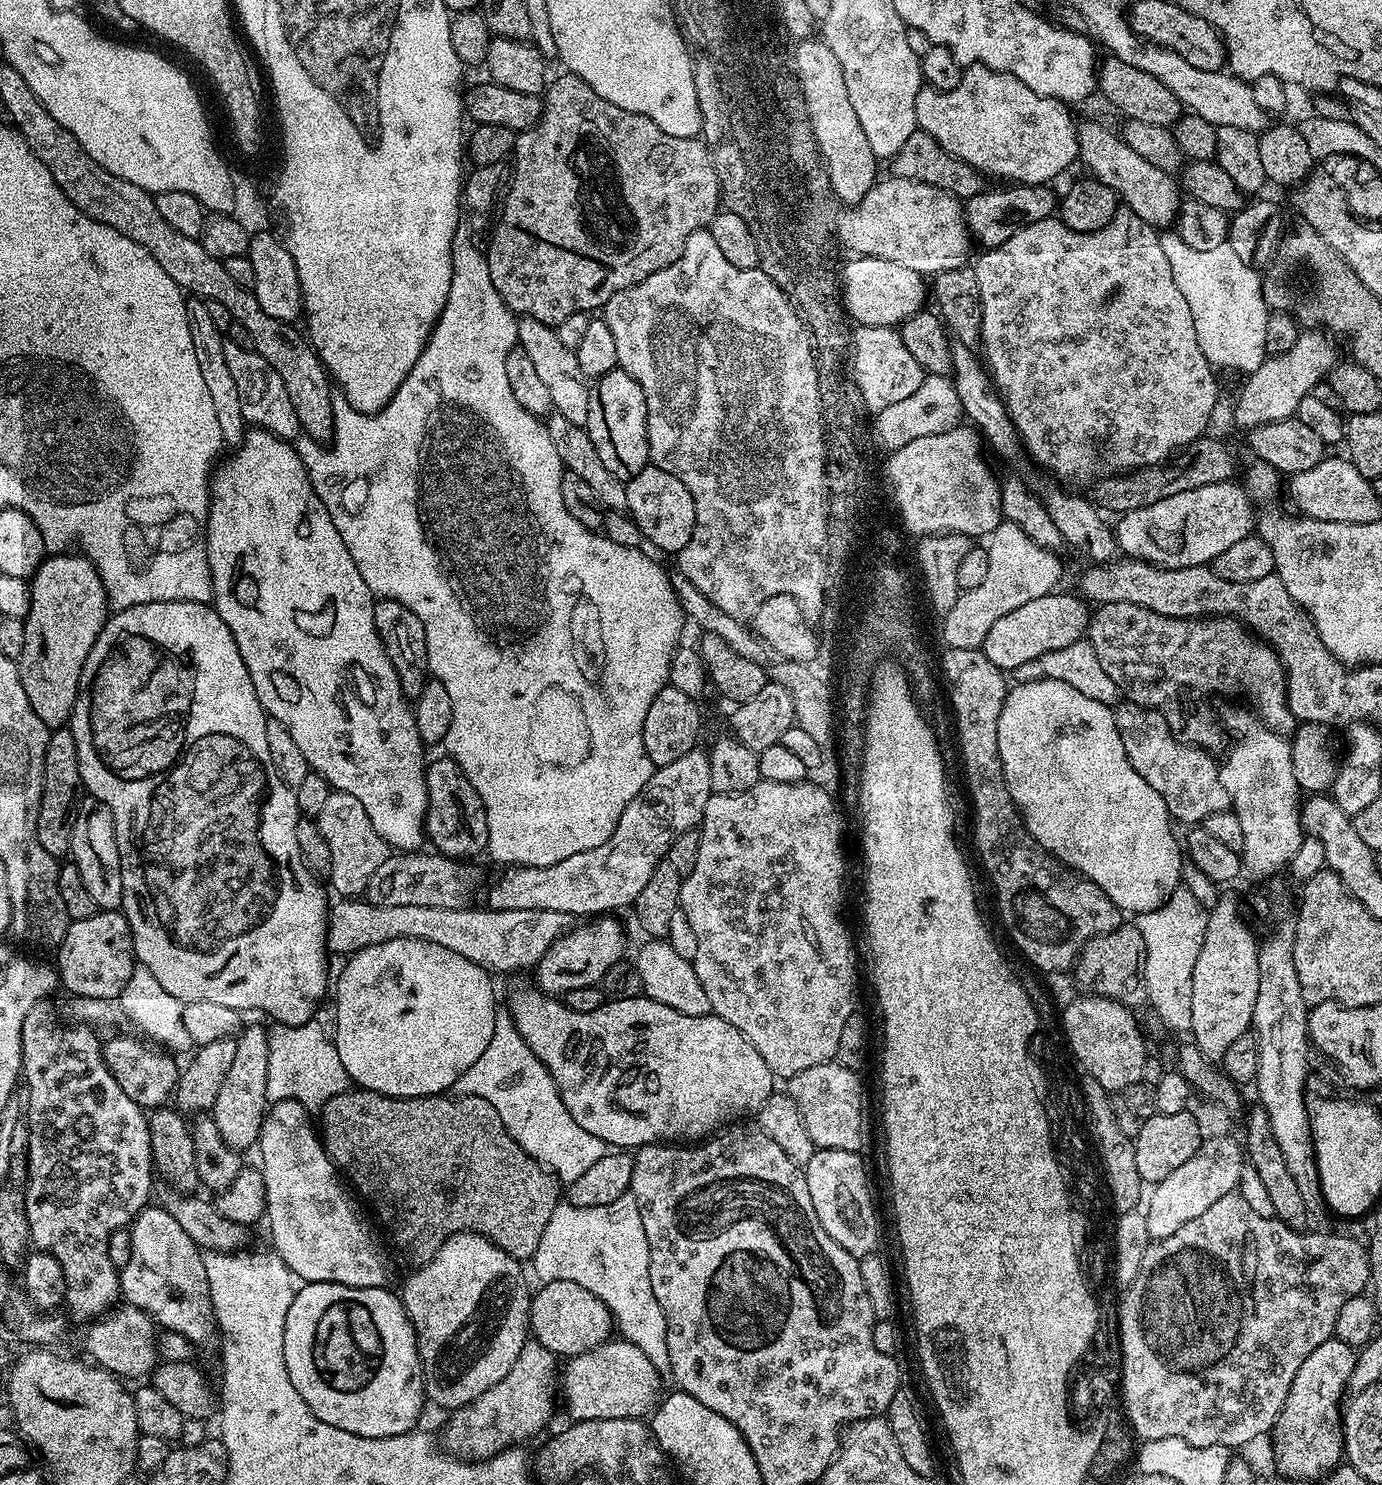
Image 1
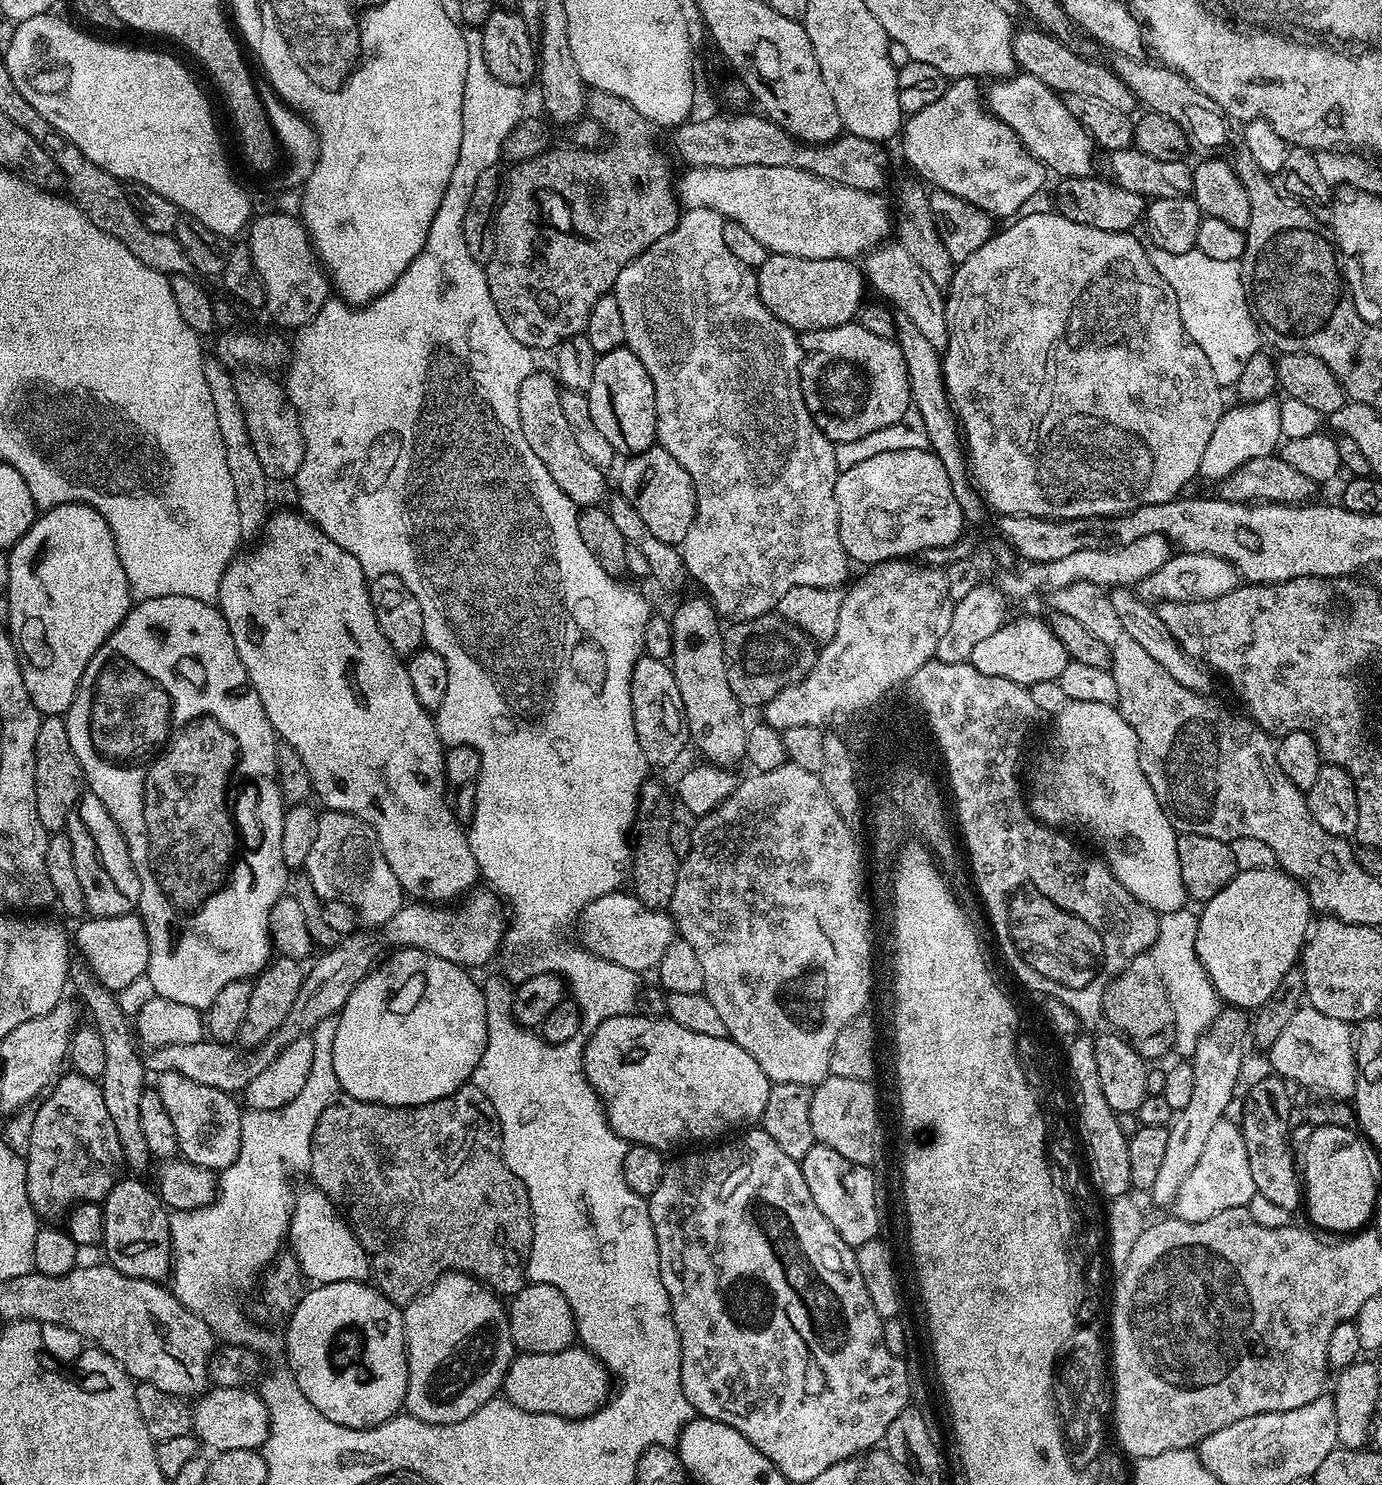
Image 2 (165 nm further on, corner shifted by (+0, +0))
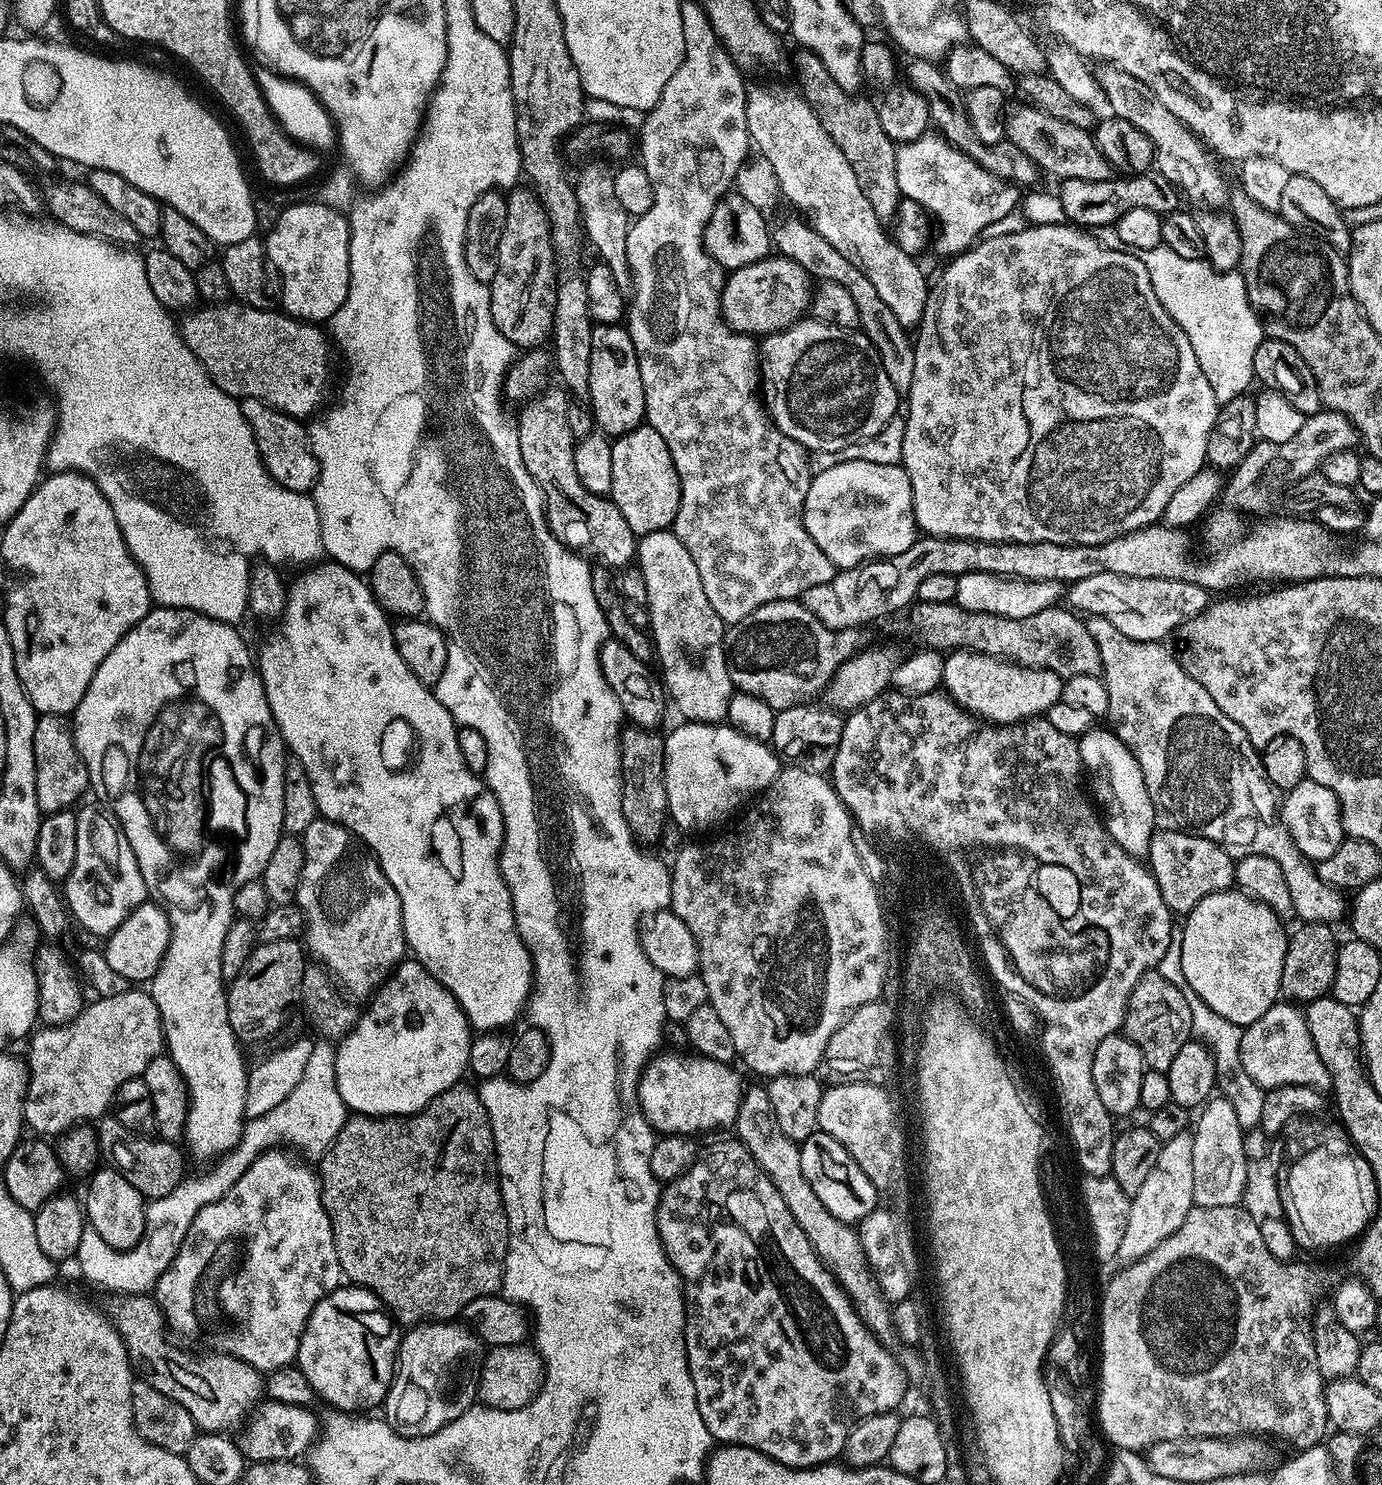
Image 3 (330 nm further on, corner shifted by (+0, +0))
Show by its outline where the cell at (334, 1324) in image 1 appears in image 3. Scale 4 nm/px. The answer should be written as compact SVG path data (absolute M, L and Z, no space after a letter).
M341 1286L322 1298L318 1306L314 1306L304 1332L300 1335L295 1363L302 1374L306 1374L306 1382L310 1382L313 1393L332 1404L328 1406L349 1414L364 1414L367 1413L364 1412L367 1408L379 1409L388 1396L388 1388L392 1385L392 1378L398 1367L401 1335L395 1319L373 1292L369 1292L367 1288Z

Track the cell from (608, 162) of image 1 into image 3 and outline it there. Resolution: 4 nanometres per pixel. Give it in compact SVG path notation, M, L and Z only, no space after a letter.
M531 187L516 188L507 193L508 209L506 210L506 226L502 230L502 242L498 242L498 270L490 285L490 314L494 318L494 326L510 343L520 350L536 350L540 344L552 334L555 322L558 280L556 268L552 265L554 239L550 231L548 215L544 211L539 196Z

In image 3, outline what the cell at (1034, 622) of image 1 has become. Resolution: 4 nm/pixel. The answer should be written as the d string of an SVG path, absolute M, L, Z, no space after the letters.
M952 650L944 658L943 687L947 695L961 708L995 725L1043 717L1048 708L1062 700L1064 681L1065 677L1054 674L1054 670L1028 668L971 650Z

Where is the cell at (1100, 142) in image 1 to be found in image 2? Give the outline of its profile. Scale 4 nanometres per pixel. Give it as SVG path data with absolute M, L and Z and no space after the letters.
M1017 71L1007 78L996 78L986 88L986 107L993 116L997 116L1022 142L1024 149L1049 173L1057 172L1057 177L1091 176L1092 148L1094 139L1091 133L1070 114L1064 105L1064 97L1046 83L1030 74Z

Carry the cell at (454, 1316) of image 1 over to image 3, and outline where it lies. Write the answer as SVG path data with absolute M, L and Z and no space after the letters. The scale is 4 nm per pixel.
M421 1322L401 1335L398 1367L382 1405L386 1423L398 1434L429 1436L477 1403L486 1345L471 1327L456 1323Z

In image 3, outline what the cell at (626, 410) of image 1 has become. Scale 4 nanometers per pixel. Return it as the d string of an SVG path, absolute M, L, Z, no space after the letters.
M596 324L592 329L590 346L590 382L587 399L592 399L592 416L596 419L595 427L609 438L624 436L645 423L646 394L642 390L642 370L638 370L638 354L630 338L627 327L620 324Z

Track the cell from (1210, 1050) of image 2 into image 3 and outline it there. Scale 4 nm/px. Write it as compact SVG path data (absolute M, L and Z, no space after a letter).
M1191 1131L1177 1134L1175 1138L1163 1141L1158 1154L1158 1162L1154 1162L1154 1170L1146 1177L1144 1185L1138 1189L1138 1194L1131 1197L1130 1218L1126 1222L1126 1234L1122 1234L1122 1246L1118 1246L1118 1257L1121 1261L1131 1262L1150 1254L1158 1242L1170 1238L1178 1226L1186 1218L1186 1214L1193 1208L1194 1198L1194 1142Z

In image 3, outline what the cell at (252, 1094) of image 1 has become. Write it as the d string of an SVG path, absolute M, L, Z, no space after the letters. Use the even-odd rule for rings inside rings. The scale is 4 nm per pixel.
M299 939L257 943L252 957L227 989L228 1023L237 1041L264 1040L284 1024L288 1007L301 999L306 952ZM300 942L300 944L299 944ZM301 948L301 949L300 949ZM305 956L305 957L304 957Z

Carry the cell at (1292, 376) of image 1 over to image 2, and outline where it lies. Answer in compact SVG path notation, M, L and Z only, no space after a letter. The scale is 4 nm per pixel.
M1269 398L1259 400L1253 404L1243 402L1229 407L1220 416L1218 426L1214 426L1214 434L1210 434L1210 443L1206 446L1206 454L1202 454L1199 475L1205 476L1211 482L1219 482L1234 474L1238 466L1250 462L1250 458L1271 456L1279 449L1282 443L1280 435L1280 400Z

